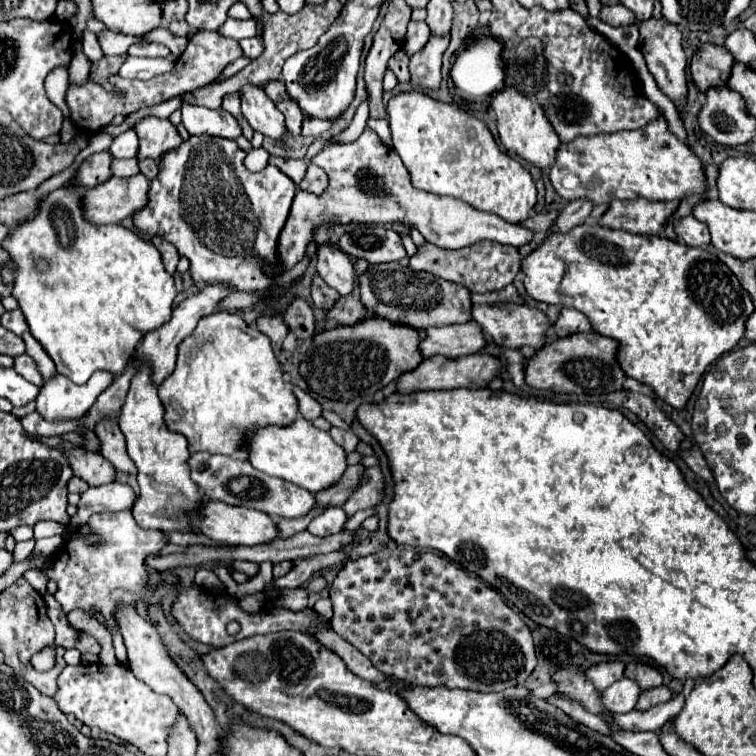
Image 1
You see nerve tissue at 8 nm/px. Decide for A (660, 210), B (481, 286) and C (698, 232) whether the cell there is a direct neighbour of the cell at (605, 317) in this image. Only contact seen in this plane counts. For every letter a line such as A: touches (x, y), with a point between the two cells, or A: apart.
A: touches (627, 230)
B: touches (520, 265)
C: touches (688, 244)

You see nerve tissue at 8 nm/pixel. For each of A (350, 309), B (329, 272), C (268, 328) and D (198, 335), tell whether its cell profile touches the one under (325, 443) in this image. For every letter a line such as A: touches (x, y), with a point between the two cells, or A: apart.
A: apart
B: apart
C: apart
D: touches (265, 426)

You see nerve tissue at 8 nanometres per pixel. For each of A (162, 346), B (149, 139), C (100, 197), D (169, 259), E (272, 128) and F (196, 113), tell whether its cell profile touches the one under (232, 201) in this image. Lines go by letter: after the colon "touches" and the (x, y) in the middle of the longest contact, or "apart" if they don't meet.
A: touches (218, 282)
B: touches (169, 150)
C: touches (146, 200)
D: touches (169, 243)
E: apart
F: touches (214, 135)

